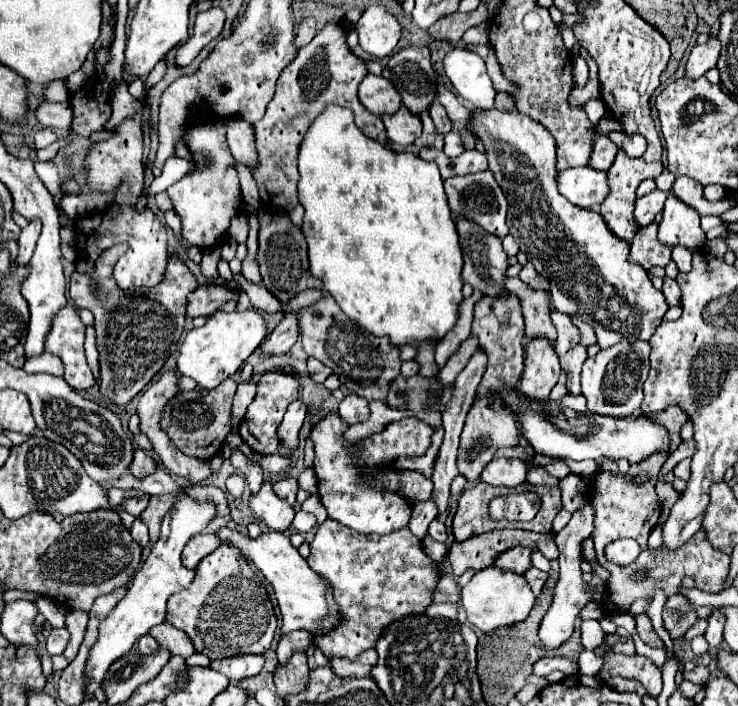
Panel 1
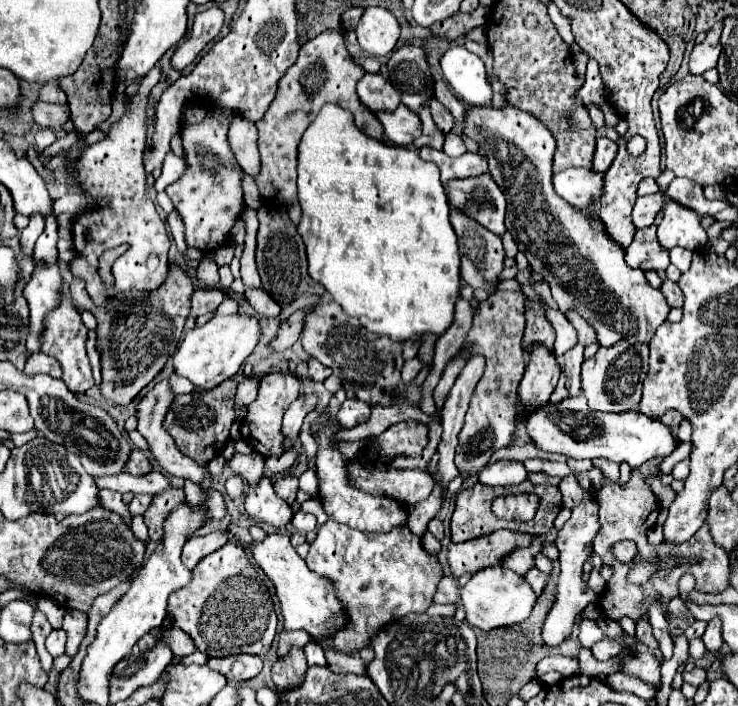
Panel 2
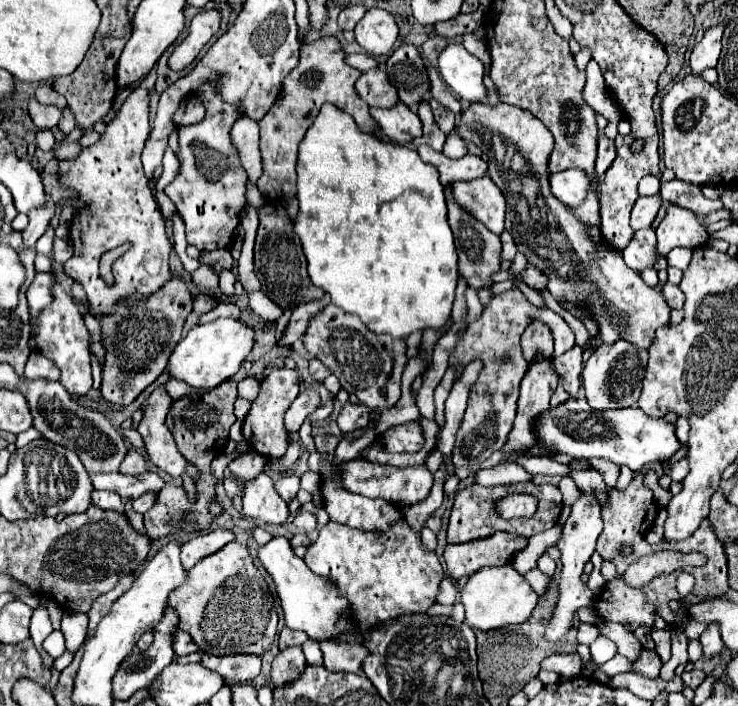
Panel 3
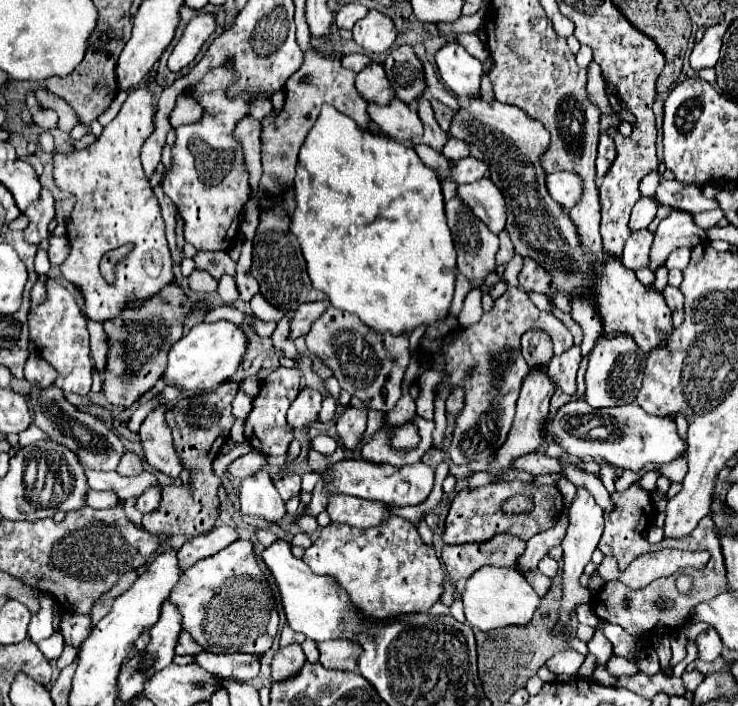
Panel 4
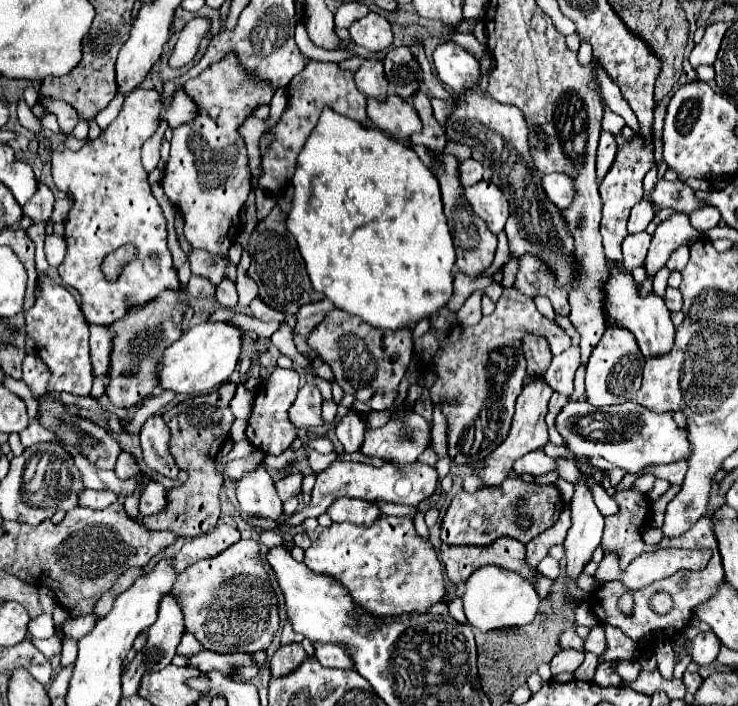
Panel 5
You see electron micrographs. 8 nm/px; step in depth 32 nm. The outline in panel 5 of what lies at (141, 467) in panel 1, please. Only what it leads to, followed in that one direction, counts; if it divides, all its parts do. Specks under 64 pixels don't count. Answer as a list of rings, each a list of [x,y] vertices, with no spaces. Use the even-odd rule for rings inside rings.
[[[122,452],[118,462],[116,462],[116,468],[114,472],[120,476],[120,478],[132,478],[132,476],[138,476],[140,472],[140,464],[138,464],[138,458],[130,452]]]

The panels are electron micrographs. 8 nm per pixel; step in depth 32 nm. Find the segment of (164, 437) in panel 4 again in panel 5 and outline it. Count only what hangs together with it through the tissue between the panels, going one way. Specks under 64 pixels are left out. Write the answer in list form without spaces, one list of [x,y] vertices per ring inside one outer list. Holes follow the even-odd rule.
[[[152,414],[142,430],[140,430],[140,444],[142,444],[142,452],[144,452],[144,462],[168,476],[168,478],[176,478],[180,468],[176,468],[176,460],[172,460],[172,452],[168,448],[170,444],[170,430],[162,420],[162,414]]]

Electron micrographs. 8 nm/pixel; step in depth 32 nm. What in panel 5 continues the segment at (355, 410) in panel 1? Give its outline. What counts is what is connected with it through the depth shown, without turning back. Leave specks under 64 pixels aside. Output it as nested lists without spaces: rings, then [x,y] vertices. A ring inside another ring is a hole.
[[[348,410],[346,416],[336,424],[336,436],[344,446],[344,452],[352,454],[360,450],[364,442],[364,416],[356,410]]]

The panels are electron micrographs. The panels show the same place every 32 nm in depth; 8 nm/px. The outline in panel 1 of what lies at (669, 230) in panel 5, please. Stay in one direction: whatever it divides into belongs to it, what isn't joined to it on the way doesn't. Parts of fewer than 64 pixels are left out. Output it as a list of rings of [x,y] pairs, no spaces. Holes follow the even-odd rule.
[[[668,192],[668,200],[664,206],[664,216],[658,226],[658,240],[666,246],[704,246],[706,236],[700,228],[700,214],[694,208],[688,208],[682,200],[676,200],[672,192]]]

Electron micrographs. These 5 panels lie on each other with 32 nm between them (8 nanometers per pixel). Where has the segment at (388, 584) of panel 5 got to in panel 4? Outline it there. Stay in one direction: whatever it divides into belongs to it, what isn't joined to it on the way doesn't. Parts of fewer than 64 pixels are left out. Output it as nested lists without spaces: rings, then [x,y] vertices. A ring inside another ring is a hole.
[[[390,518],[378,528],[352,528],[330,522],[302,558],[314,574],[334,576],[348,592],[364,620],[386,620],[410,612],[428,612],[442,594],[444,570],[434,548],[420,540],[418,530],[404,518]]]

